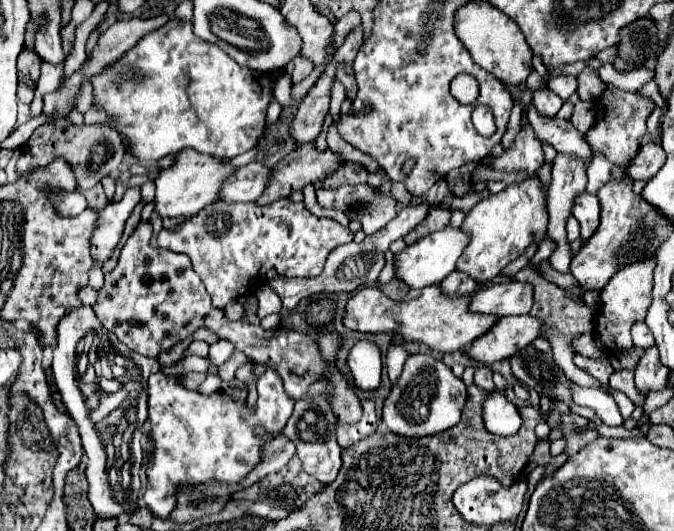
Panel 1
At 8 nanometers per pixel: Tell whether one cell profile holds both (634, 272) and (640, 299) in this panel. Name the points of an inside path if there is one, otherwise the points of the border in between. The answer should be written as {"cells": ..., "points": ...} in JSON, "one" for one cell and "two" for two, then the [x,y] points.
{"cells":"one","points":[[638,299]]}

